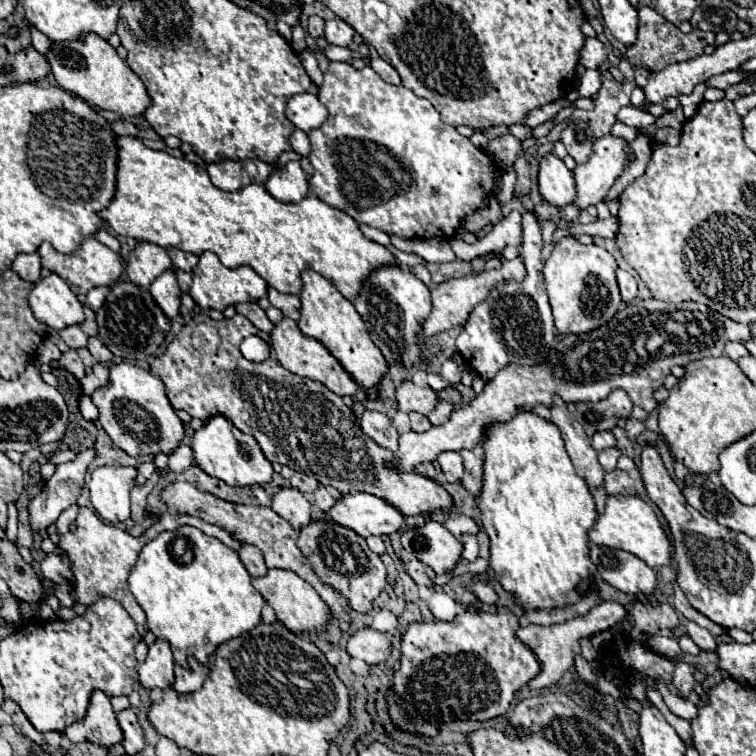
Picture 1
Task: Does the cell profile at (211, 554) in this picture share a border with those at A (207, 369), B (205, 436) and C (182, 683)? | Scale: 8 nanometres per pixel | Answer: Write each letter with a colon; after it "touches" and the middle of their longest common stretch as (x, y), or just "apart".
A: apart
B: apart
C: touches (189, 665)

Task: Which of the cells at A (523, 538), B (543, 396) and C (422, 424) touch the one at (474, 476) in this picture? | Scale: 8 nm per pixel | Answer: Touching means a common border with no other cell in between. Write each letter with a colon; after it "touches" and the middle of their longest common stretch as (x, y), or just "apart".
A: touches (482, 479)
B: touches (466, 449)
C: apart

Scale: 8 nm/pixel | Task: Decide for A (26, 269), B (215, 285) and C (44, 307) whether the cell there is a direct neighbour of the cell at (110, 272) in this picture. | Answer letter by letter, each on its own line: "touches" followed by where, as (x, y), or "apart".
A: touches (40, 258)
B: apart
C: touches (65, 281)

